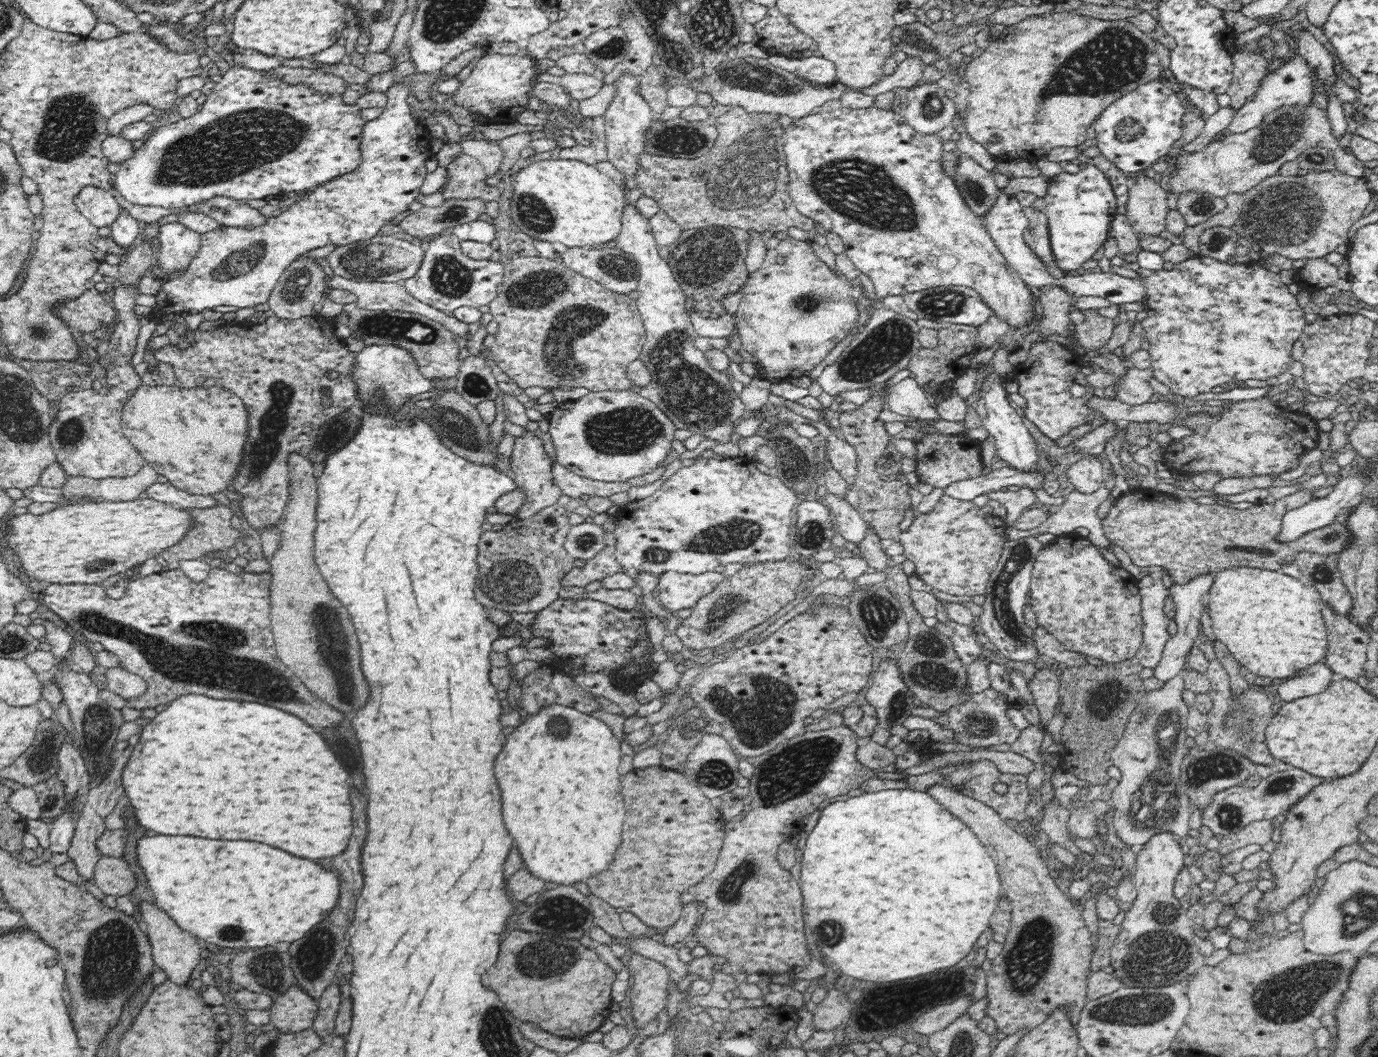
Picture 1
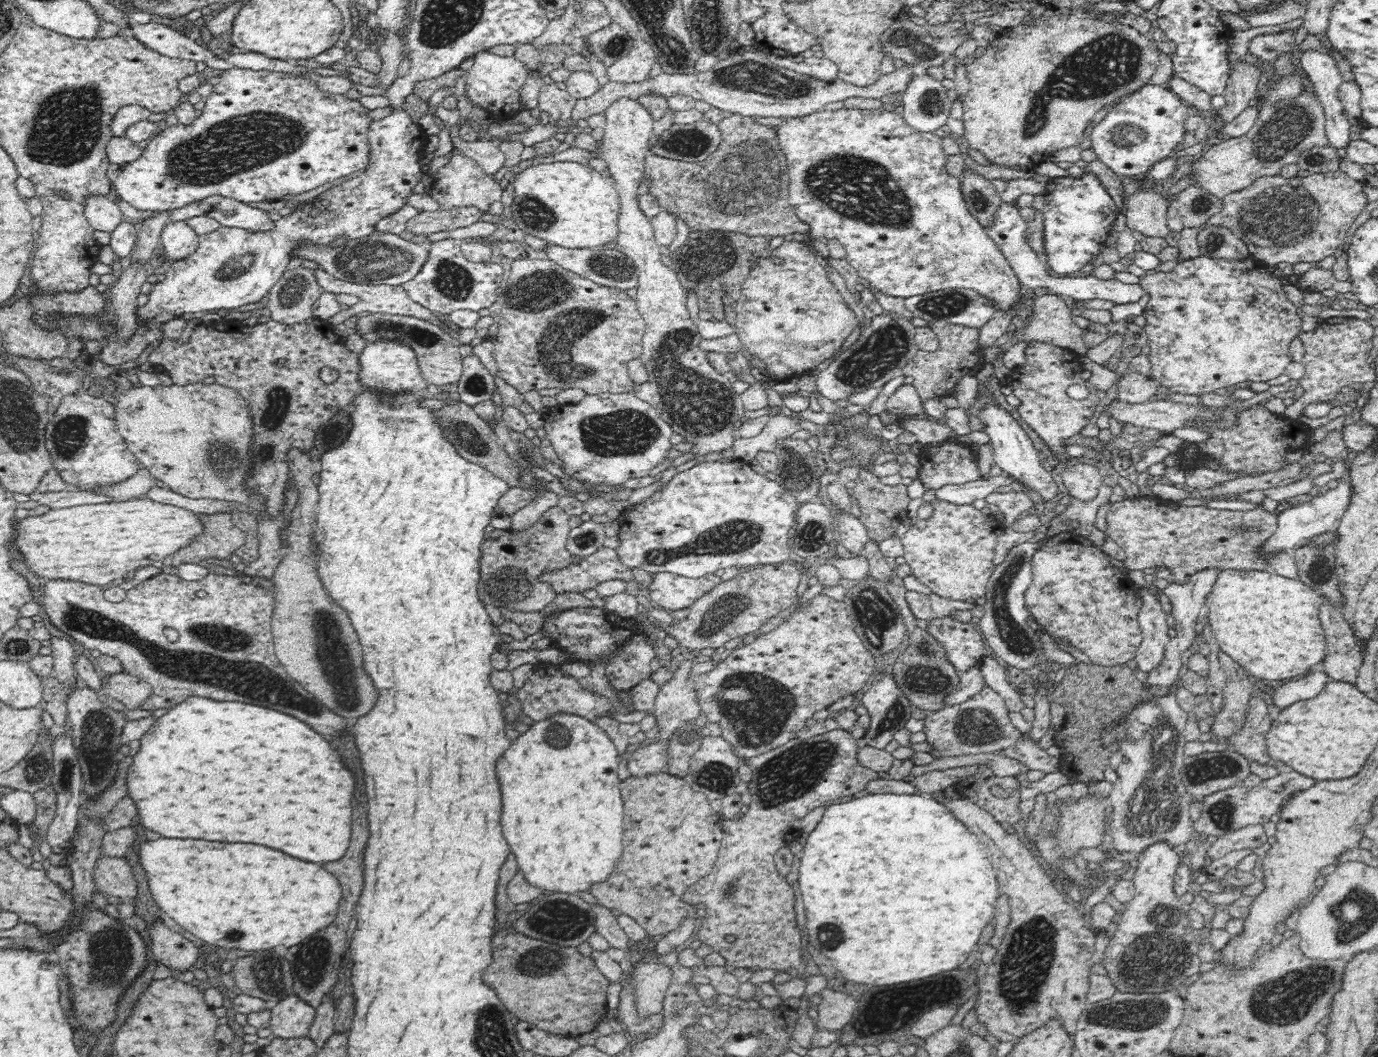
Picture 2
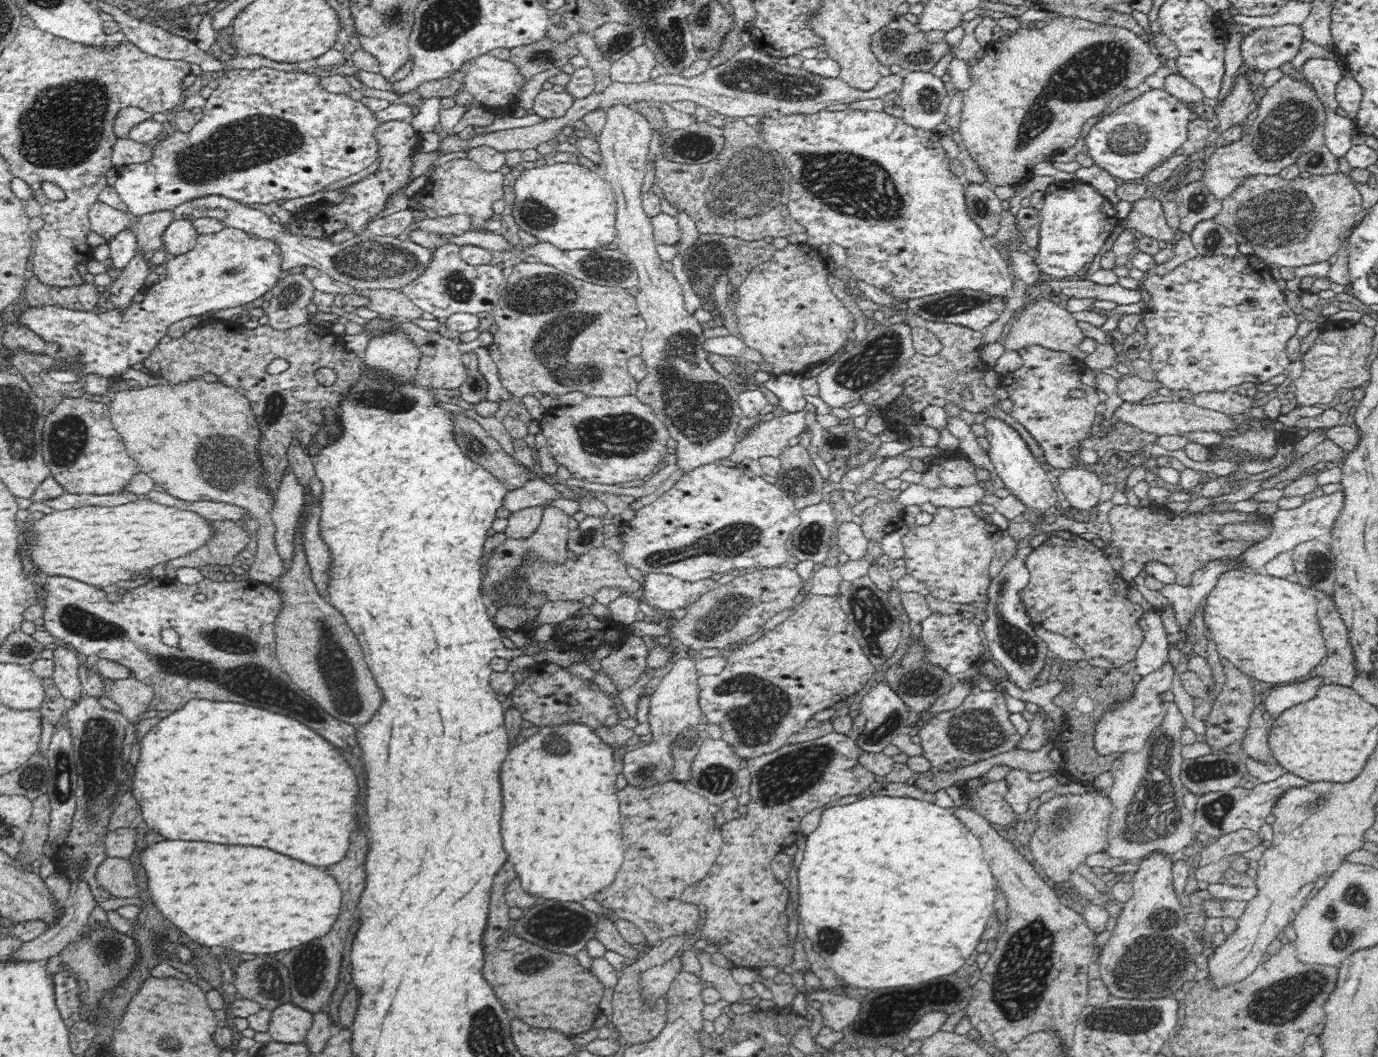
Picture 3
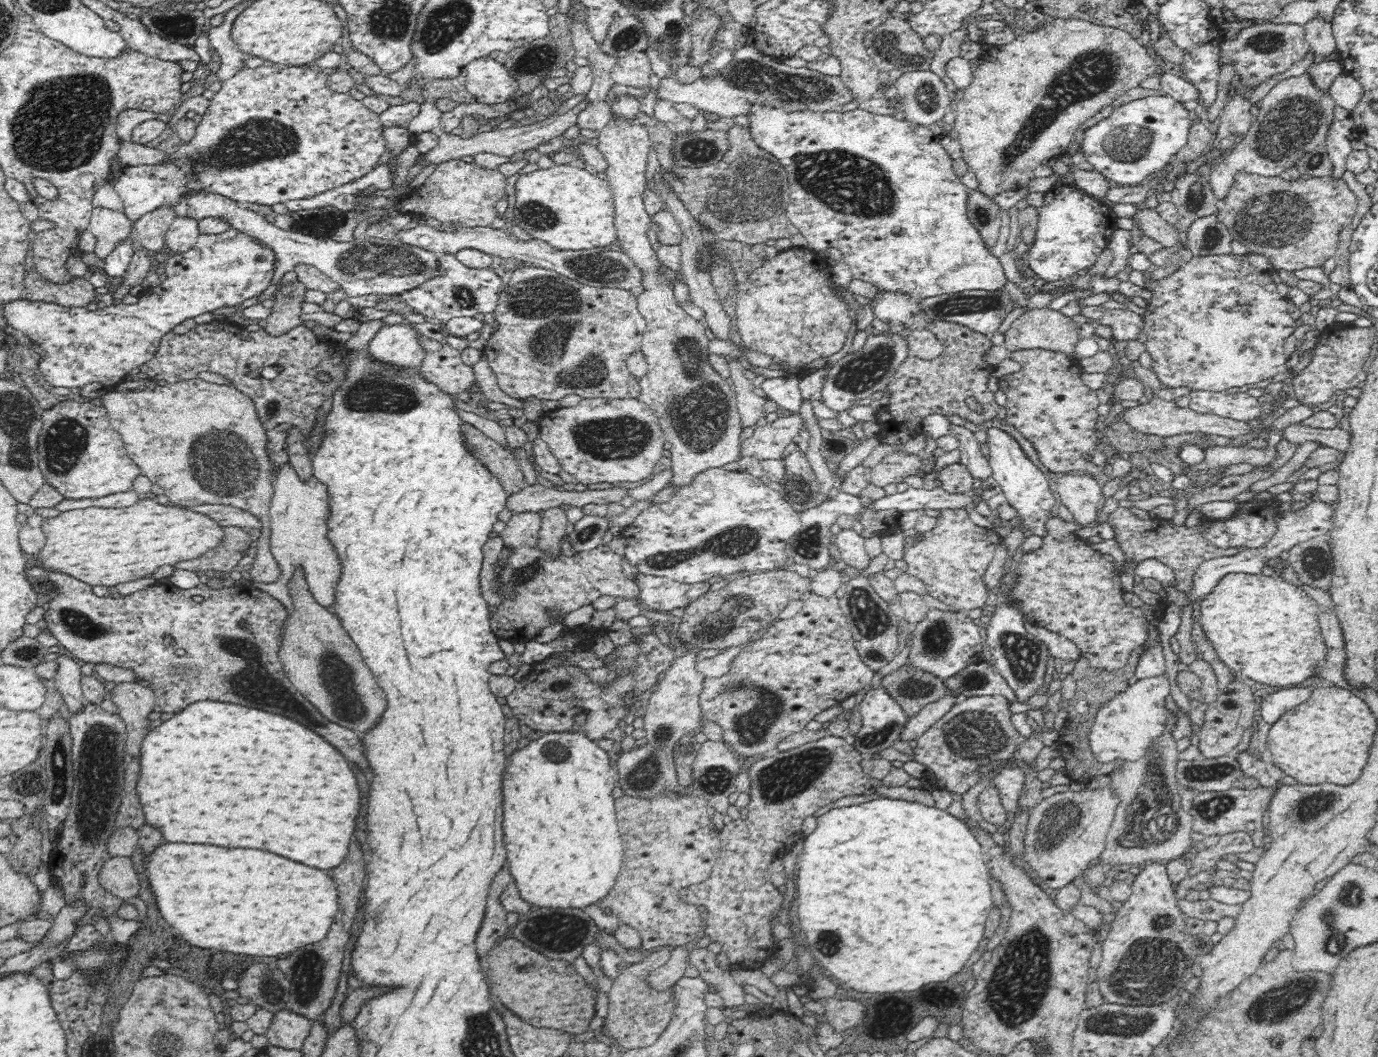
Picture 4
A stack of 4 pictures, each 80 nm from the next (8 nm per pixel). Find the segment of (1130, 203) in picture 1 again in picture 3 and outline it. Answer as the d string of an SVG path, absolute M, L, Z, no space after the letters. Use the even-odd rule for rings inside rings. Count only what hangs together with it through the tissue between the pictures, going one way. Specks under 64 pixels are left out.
M1140 199L1132 203L1123 223L1137 235L1147 236L1159 241L1174 242L1179 237L1177 229L1171 227L1162 211L1162 203L1155 199Z

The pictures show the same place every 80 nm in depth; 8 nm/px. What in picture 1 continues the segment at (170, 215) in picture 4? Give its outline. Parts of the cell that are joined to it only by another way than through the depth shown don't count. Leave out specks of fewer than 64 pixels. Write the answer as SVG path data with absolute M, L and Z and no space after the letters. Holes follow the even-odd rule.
M159 220L152 223L142 223L140 237L130 251L123 255L123 259L117 265L109 265L102 262L98 266L97 273L115 278L116 283L136 284L149 267L152 265L152 246L150 245L159 235Z

